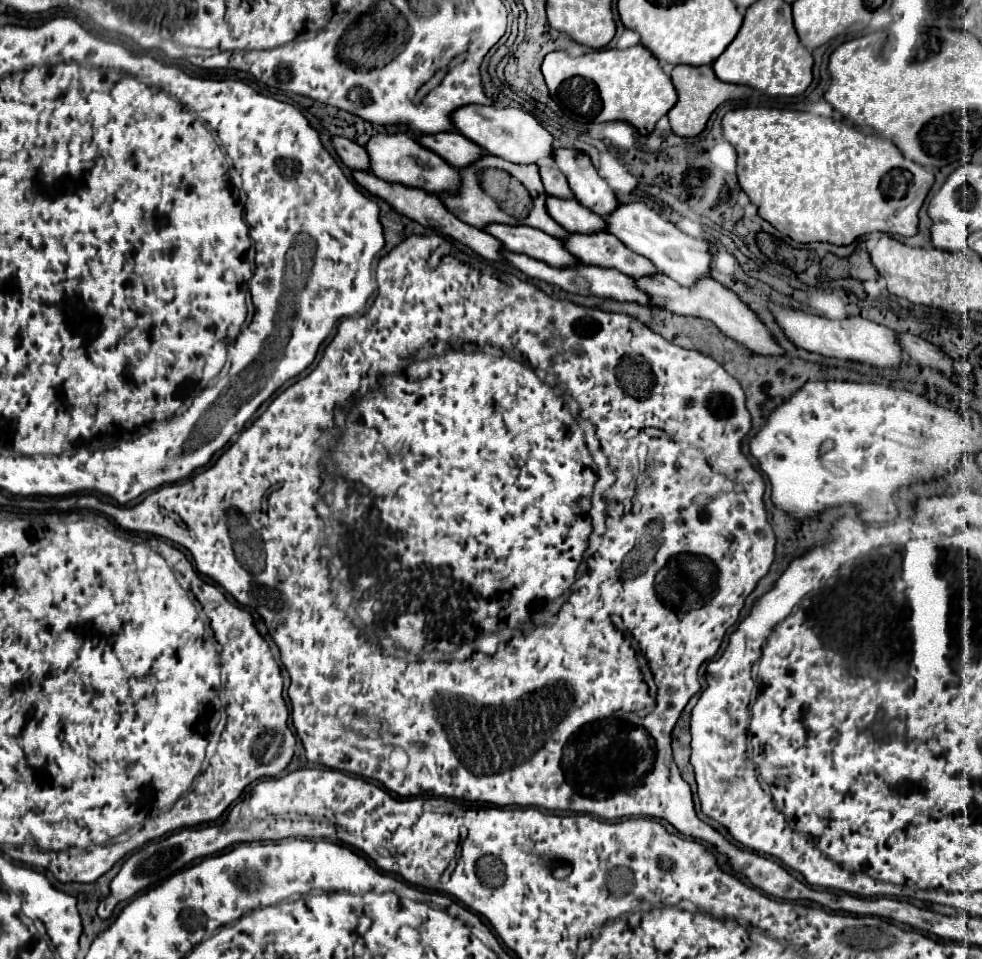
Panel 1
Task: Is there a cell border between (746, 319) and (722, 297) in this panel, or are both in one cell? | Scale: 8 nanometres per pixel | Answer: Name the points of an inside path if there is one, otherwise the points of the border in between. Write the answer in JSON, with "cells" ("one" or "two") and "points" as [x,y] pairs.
{"cells":"one","points":[[732,309]]}

